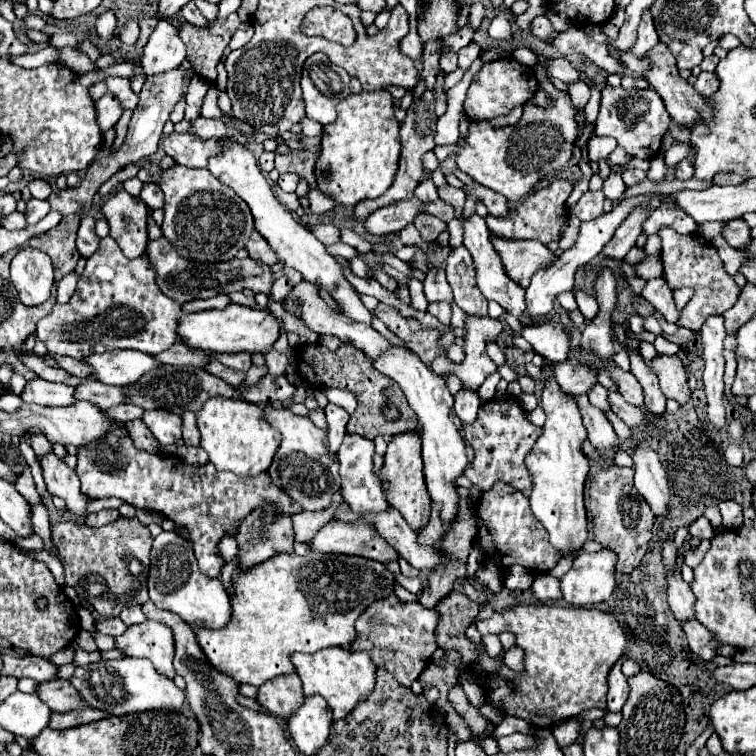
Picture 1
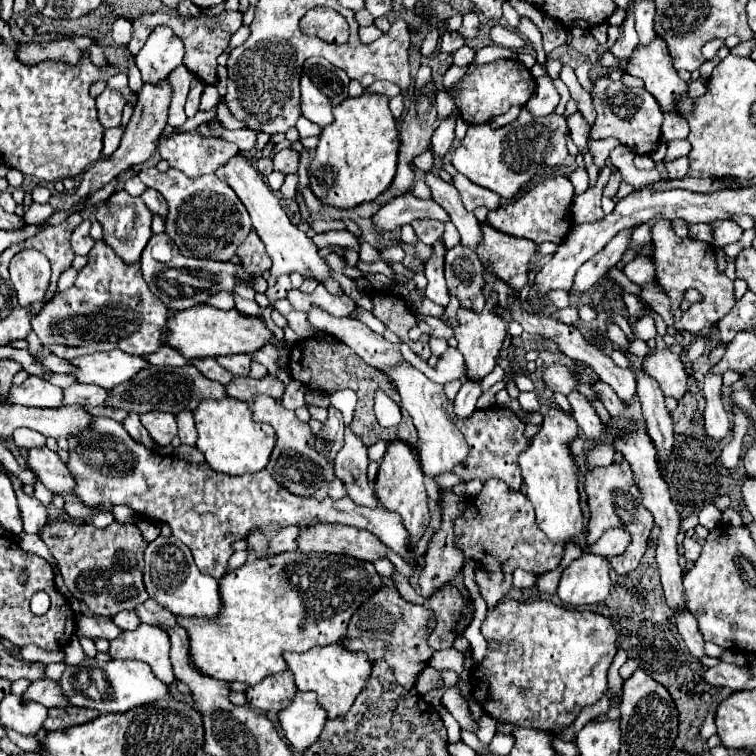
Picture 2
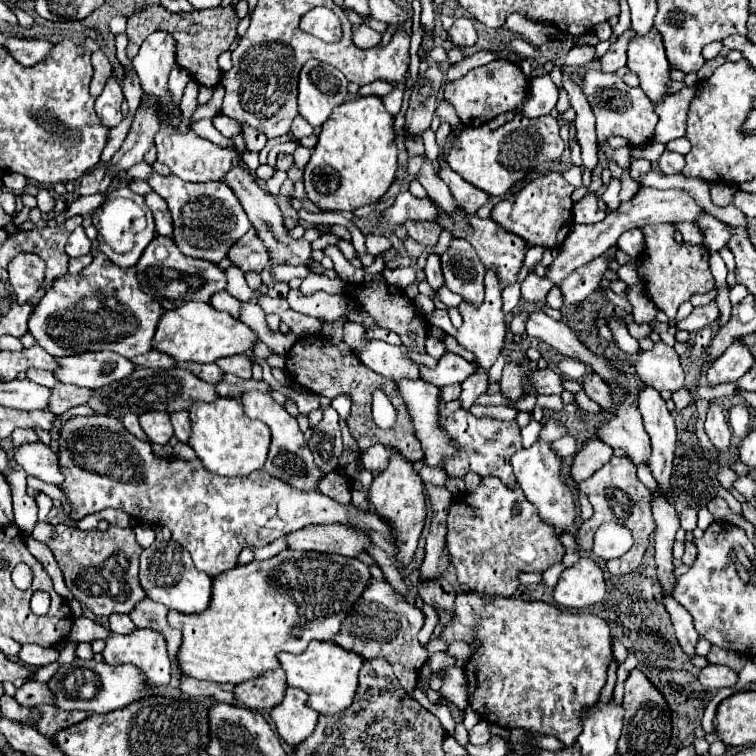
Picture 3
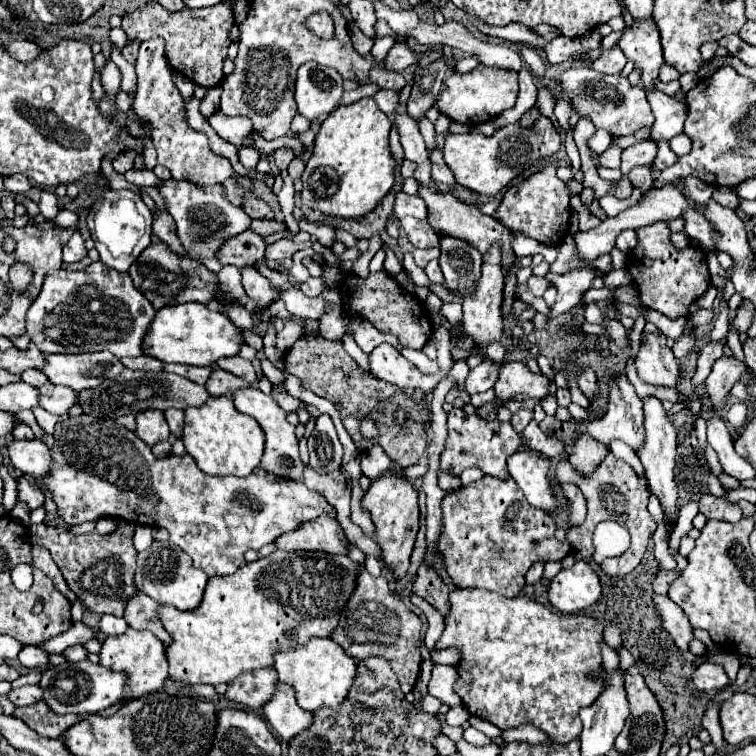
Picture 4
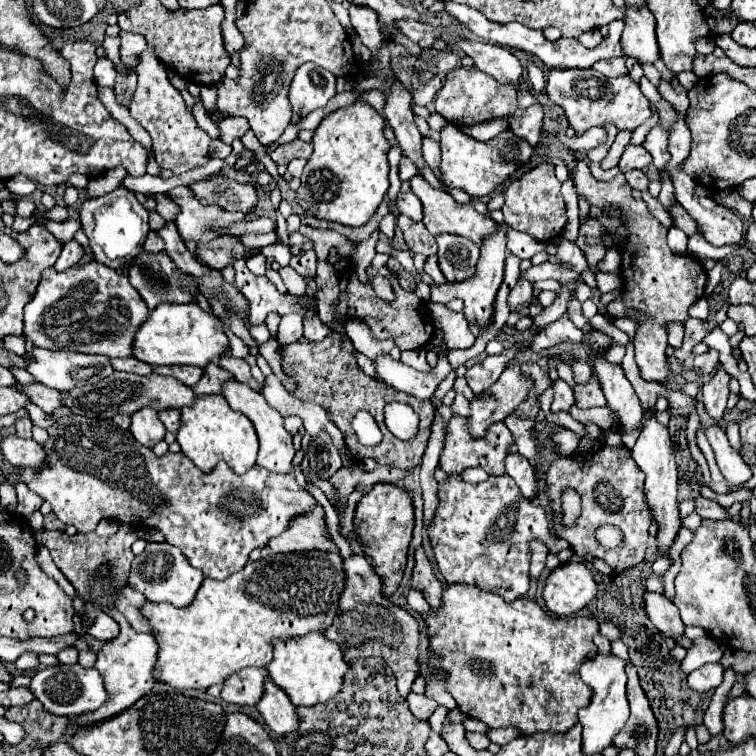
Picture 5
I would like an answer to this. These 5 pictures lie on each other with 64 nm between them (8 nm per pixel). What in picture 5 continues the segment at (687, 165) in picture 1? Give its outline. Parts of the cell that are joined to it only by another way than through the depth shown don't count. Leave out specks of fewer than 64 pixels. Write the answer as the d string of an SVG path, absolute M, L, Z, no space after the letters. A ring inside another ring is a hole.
M654 126L654 128L650 128L650 132L646 134L646 140L644 140L644 144L642 144L650 154L652 154L652 158L654 158L654 166L658 168L658 170L664 170L666 168L666 162L670 160L670 154L668 154L668 134L664 132L664 128L662 126Z

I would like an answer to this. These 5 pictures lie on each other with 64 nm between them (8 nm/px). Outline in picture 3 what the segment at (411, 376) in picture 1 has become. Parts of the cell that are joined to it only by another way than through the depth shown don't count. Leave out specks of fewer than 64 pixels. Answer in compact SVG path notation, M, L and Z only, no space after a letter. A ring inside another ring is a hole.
M400 380L398 388L410 410L414 430L422 442L424 458L432 468L438 468L446 456L452 456L456 450L450 446L450 436L438 424L438 406L440 388L424 380Z

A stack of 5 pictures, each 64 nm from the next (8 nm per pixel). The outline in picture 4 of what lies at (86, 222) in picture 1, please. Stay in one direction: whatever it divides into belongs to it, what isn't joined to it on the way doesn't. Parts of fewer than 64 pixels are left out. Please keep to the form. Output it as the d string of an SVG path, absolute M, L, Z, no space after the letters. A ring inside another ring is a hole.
M78 232L72 234L72 238L66 242L64 246L64 252L62 252L62 260L64 264L72 264L72 262L78 262L86 256L86 246L84 246L84 240Z

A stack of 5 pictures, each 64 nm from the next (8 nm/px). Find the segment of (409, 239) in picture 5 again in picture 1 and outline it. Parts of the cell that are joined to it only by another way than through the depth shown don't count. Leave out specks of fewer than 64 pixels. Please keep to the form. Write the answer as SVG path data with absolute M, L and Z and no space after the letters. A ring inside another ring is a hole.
M426 214L416 216L414 226L418 228L420 236L422 236L426 242L434 242L434 240L438 238L438 234L446 230L446 224L444 224L442 220L436 220L436 216L426 216Z

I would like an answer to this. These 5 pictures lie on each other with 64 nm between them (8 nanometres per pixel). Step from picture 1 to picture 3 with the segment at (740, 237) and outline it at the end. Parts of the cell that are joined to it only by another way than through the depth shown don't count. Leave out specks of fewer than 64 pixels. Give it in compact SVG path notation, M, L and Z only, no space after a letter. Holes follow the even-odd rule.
M702 214L696 218L696 226L700 228L700 232L704 234L704 246L710 250L710 252L718 252L720 248L726 246L728 238L730 238L730 228L716 220L714 216L710 214Z

